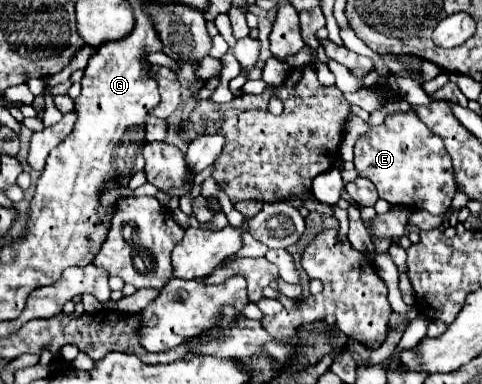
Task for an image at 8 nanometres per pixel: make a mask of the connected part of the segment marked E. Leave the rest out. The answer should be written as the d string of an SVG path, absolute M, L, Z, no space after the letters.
M412 107L408 111L394 111L386 115L382 125L376 125L372 131L362 135L356 141L354 147L354 169L358 171L360 177L366 177L374 183L378 189L380 199L386 199L390 205L402 205L410 211L424 209L432 215L444 215L452 203L452 197L456 193L456 183L454 183L454 169L450 155L444 147L444 141L440 135L432 133L416 113L412 113Z

